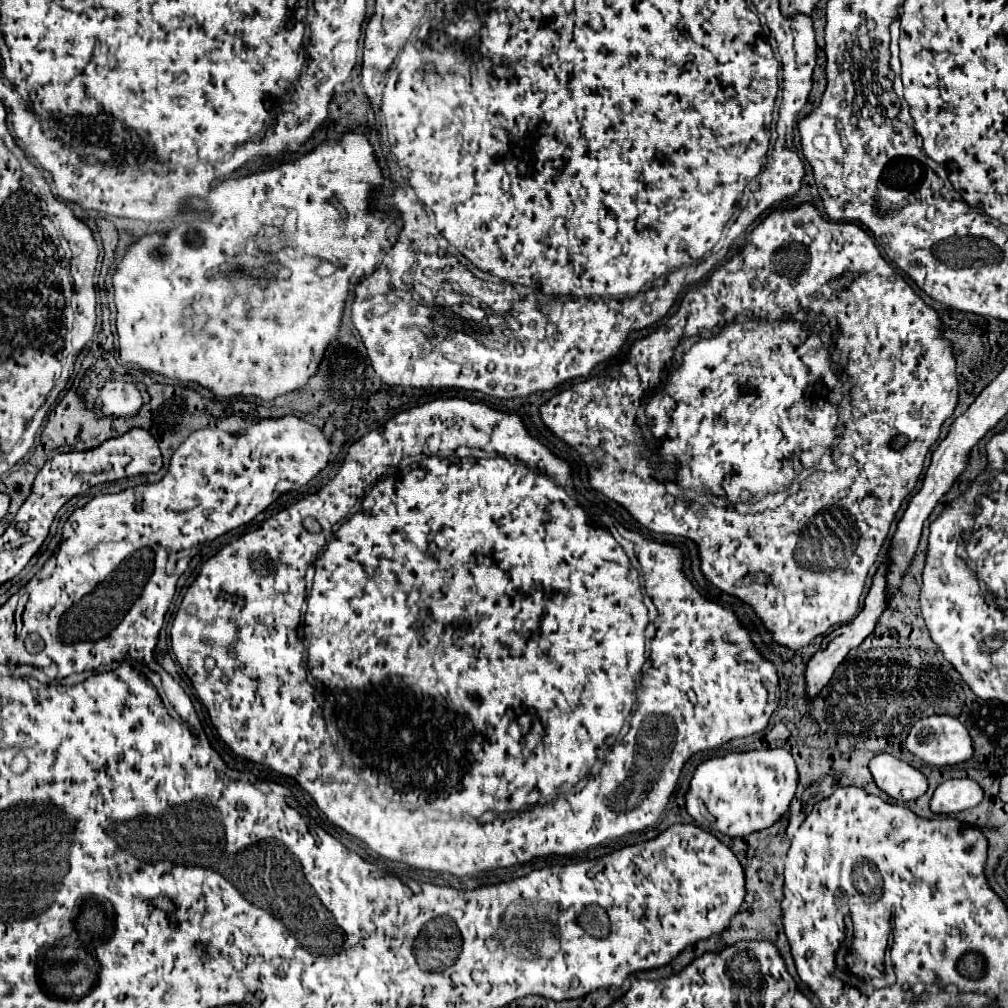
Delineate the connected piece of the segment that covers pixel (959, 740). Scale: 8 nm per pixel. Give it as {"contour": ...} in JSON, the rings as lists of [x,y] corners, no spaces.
{"contour":[[[930,715],[930,717],[918,719],[906,737],[906,749],[910,753],[914,753],[916,757],[920,757],[924,763],[936,765],[936,767],[962,763],[962,761],[970,759],[974,753],[972,739],[970,739],[966,727],[950,715]]]}

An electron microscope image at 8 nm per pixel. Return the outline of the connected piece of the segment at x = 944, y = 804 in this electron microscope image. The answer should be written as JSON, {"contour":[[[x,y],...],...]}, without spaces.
{"contour":[[[972,779],[944,781],[930,799],[932,813],[958,813],[976,807],[984,797],[980,785]]]}

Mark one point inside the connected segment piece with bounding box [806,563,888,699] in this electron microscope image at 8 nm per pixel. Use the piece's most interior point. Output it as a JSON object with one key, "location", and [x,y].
{"location":[835,645]}

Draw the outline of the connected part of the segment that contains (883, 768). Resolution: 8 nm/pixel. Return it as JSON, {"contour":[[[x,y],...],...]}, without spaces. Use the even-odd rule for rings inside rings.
{"contour":[[[880,753],[870,761],[870,773],[876,785],[896,801],[918,799],[928,789],[928,779],[918,769],[888,753]]]}

